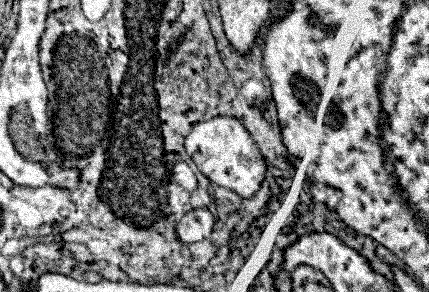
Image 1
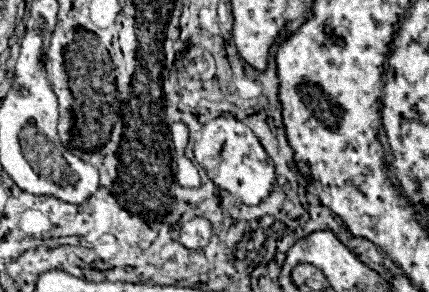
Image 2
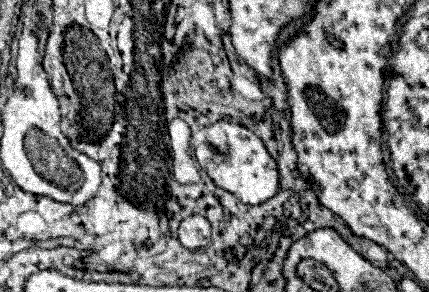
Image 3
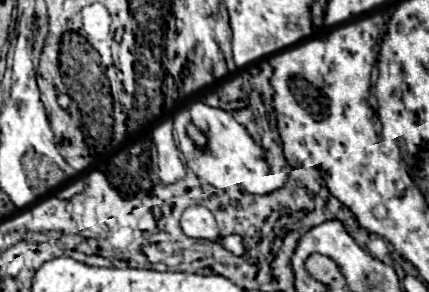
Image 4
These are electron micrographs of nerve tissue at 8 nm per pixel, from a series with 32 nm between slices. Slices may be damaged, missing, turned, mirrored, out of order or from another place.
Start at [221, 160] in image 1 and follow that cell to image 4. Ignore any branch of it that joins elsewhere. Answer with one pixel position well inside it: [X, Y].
[236, 165]

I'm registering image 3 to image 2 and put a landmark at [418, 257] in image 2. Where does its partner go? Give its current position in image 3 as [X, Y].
[422, 255]

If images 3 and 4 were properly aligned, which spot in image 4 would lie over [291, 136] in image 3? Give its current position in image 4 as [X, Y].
[270, 120]

